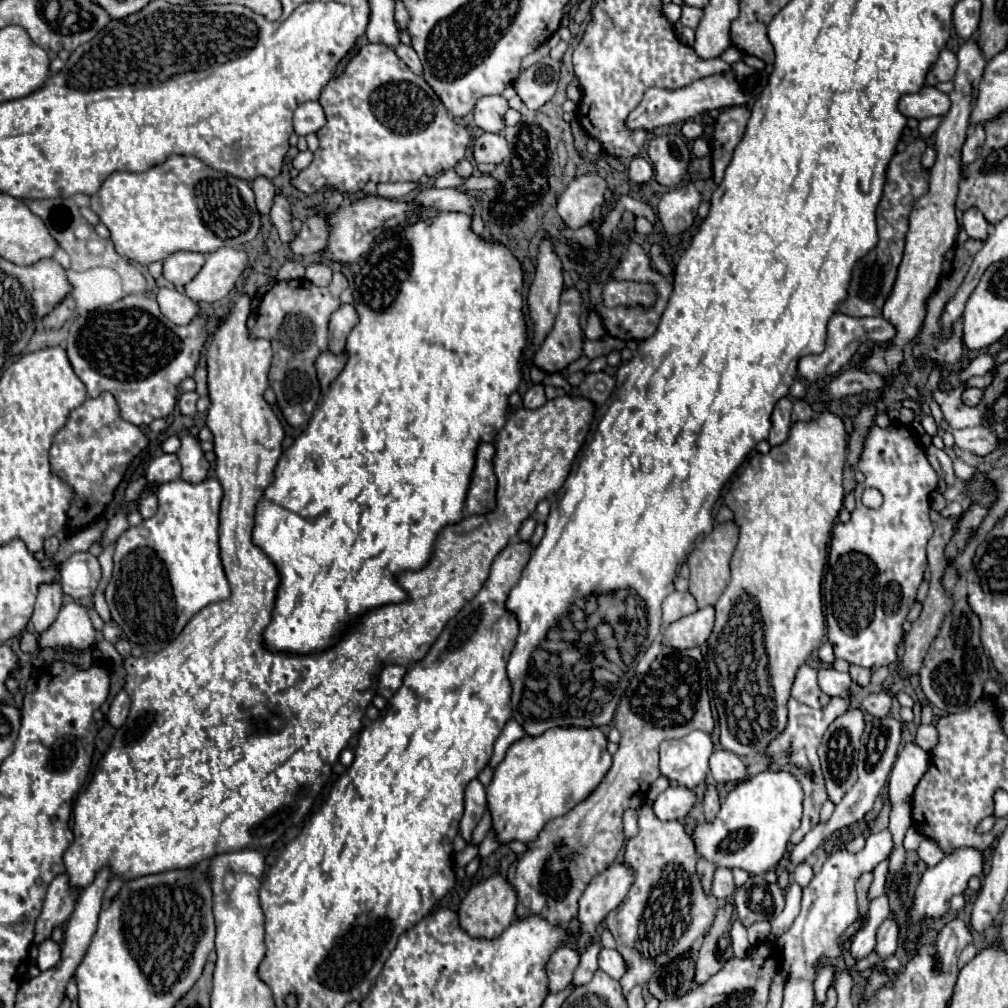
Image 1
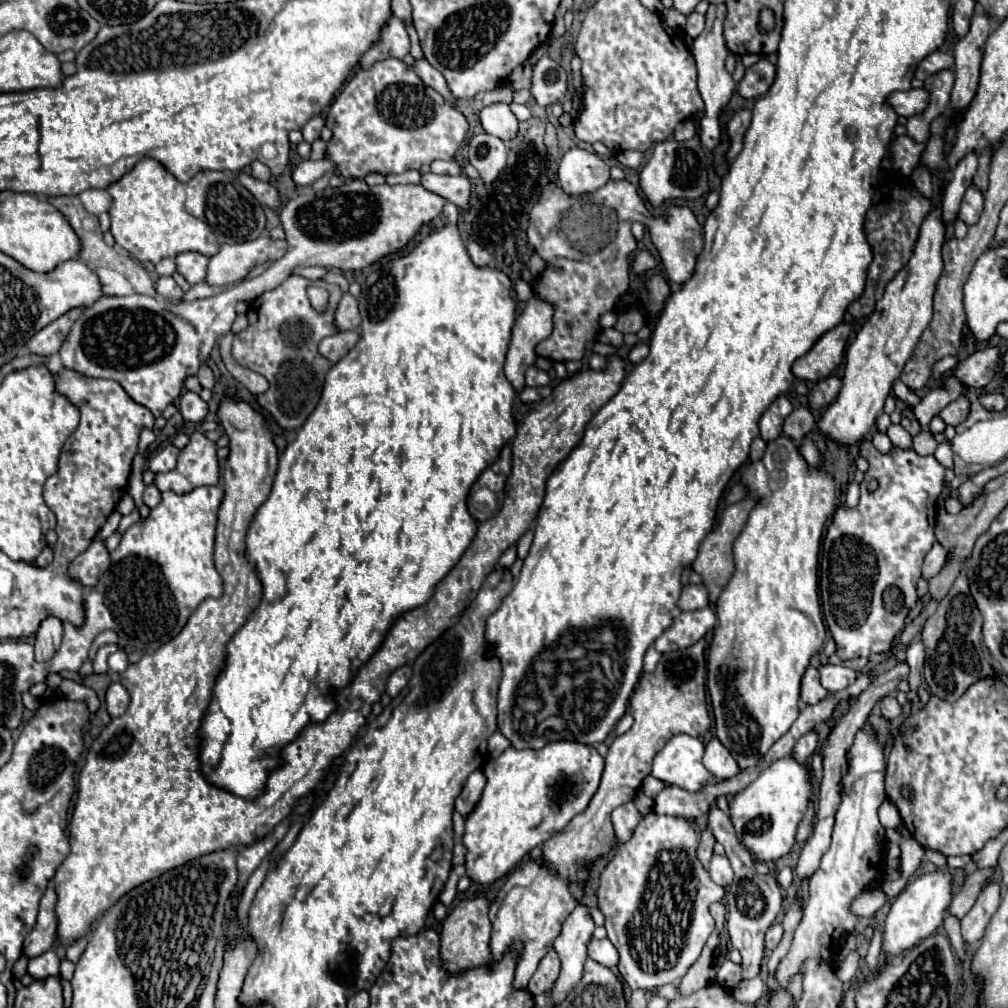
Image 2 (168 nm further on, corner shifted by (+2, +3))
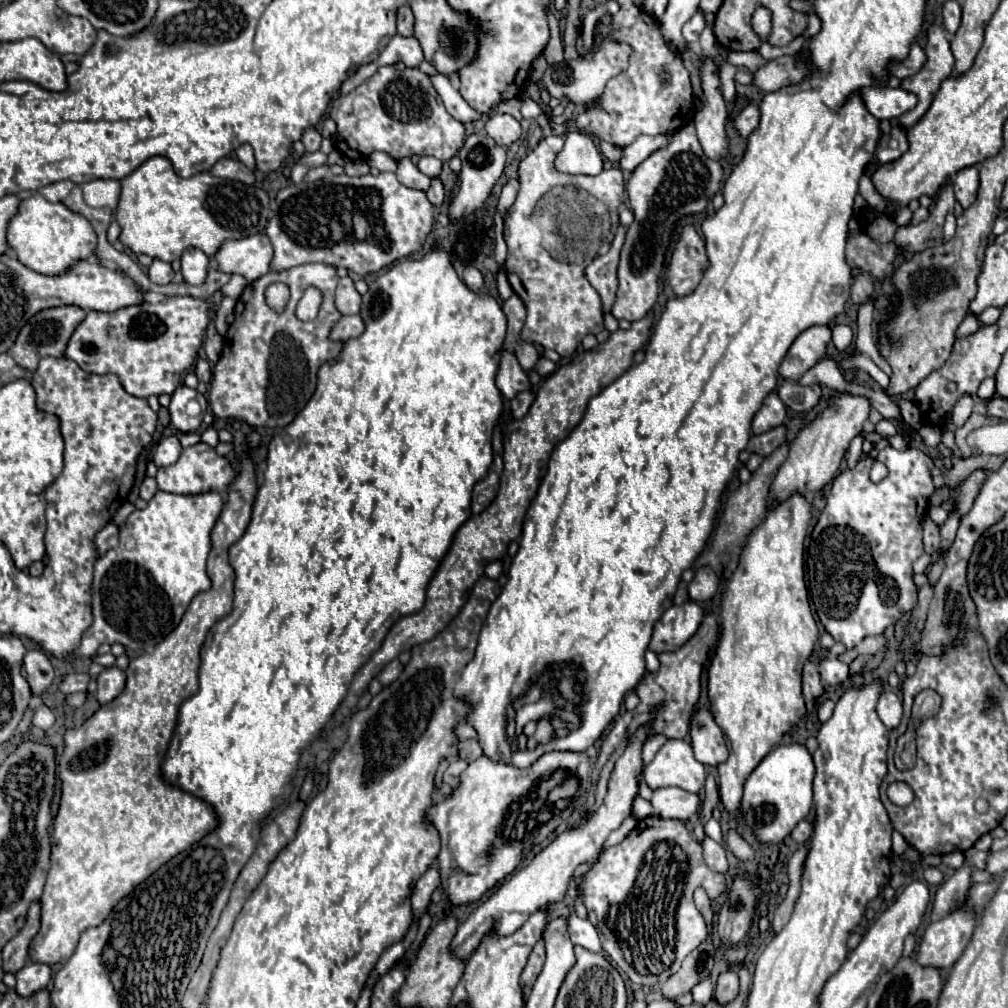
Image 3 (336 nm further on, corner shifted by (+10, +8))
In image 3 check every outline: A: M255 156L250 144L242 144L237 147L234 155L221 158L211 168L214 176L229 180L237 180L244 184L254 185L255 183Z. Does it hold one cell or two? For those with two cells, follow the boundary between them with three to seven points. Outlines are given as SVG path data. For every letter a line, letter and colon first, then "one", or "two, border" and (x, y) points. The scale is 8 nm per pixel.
A: two, border (232, 155), (243, 163), (253, 170)

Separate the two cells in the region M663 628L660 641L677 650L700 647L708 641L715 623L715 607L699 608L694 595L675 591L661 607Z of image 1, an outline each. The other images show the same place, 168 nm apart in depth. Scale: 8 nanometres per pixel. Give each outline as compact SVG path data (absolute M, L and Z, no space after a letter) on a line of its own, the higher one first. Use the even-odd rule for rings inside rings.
M690 591L671 593L664 599L661 607L663 628L680 620L683 616L693 614L698 609L697 600L694 599L694 595Z
M705 606L662 628L660 641L677 650L700 647L708 641L715 623L715 607Z

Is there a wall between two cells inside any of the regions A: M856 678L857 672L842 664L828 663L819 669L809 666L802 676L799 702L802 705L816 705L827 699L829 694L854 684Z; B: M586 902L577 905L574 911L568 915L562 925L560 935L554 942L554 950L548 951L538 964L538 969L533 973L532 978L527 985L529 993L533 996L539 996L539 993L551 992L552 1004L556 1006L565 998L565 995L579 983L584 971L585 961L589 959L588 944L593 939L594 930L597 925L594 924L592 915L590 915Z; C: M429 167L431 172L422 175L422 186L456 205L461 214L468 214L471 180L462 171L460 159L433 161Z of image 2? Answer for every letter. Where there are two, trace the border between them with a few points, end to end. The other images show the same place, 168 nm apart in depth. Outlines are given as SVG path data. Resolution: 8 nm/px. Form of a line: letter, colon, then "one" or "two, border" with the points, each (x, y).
A: two, border (819, 669), (819, 682), (829, 693)
B: two, border (554, 949), (560, 960), (560, 968), (551, 986), (551, 991)
C: two, border (431, 172), (451, 175), (463, 172)

